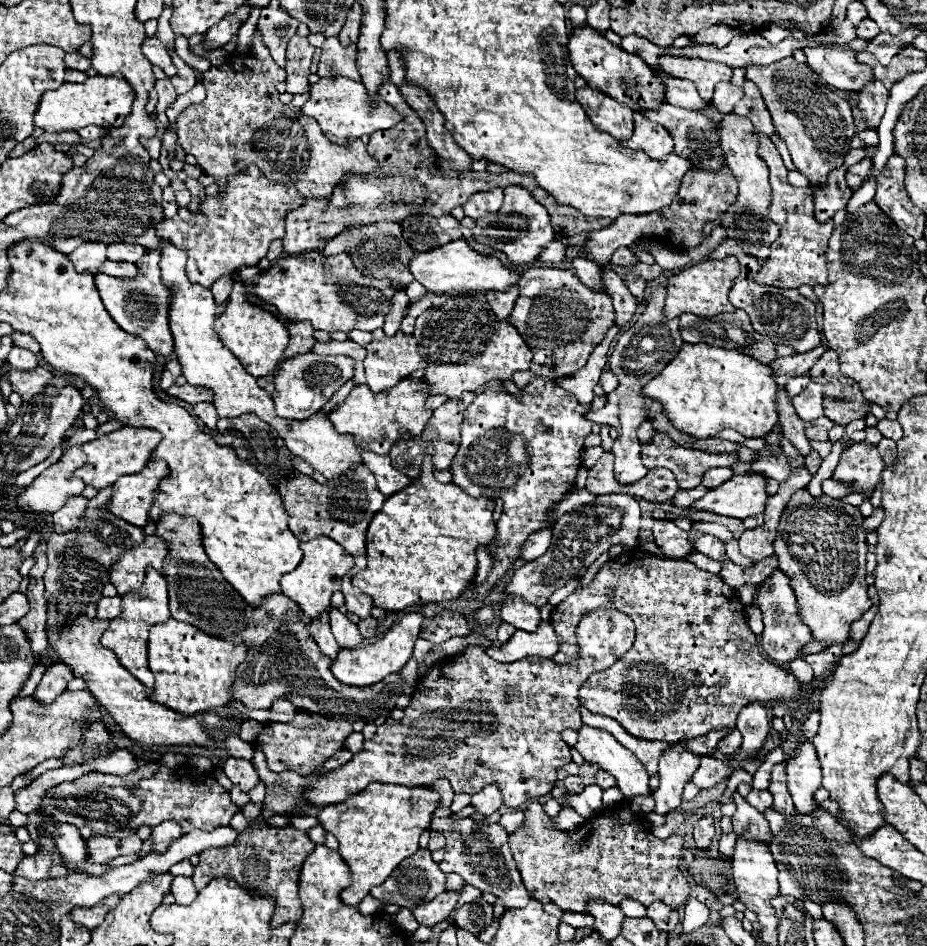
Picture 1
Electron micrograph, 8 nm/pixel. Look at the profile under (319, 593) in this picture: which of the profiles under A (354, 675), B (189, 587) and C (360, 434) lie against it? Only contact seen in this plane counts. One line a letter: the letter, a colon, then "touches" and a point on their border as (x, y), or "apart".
A: apart
B: touches (296, 605)
C: apart

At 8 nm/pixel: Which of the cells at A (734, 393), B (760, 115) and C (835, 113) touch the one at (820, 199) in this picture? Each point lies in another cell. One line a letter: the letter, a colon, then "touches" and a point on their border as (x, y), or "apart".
A: apart
B: apart
C: touches (827, 176)

